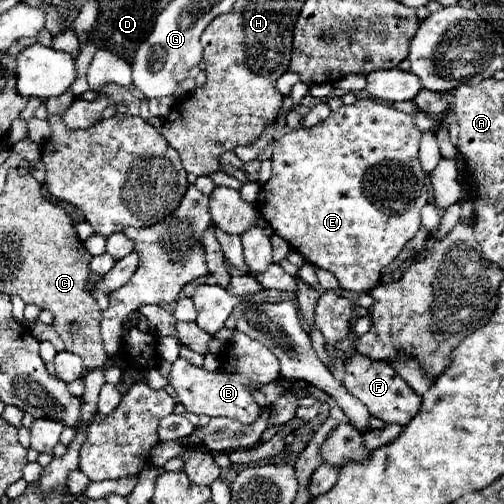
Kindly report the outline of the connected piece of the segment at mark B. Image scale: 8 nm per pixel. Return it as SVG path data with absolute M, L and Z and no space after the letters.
M236 337L230 341L224 353L220 353L220 369L210 373L206 369L188 369L188 361L176 359L172 363L168 383L174 387L180 403L188 413L208 415L208 417L232 417L240 423L252 423L260 416L262 408L250 395L250 389L258 389L264 383L270 383L280 377L280 363L266 345L250 339Z

